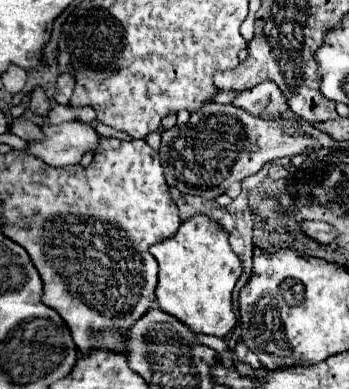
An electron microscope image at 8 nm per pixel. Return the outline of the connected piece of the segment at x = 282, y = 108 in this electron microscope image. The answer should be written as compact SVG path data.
M270 80L258 84L252 90L240 92L232 100L232 104L236 104L236 108L252 112L252 116L262 116L262 118L276 118L288 112L286 98L282 96L280 88Z

